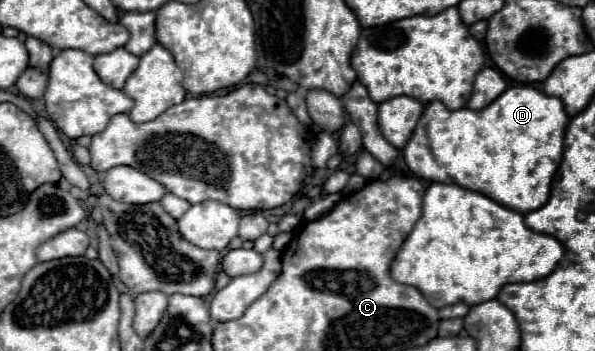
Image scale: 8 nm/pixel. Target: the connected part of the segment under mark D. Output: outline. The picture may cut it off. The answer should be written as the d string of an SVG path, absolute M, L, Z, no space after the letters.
M511 86L481 110L449 110L435 100L425 106L403 156L417 178L455 182L501 202L501 206L529 214L549 200L567 124L569 116L561 98L533 86Z

